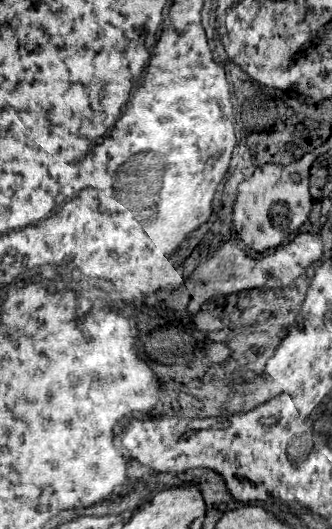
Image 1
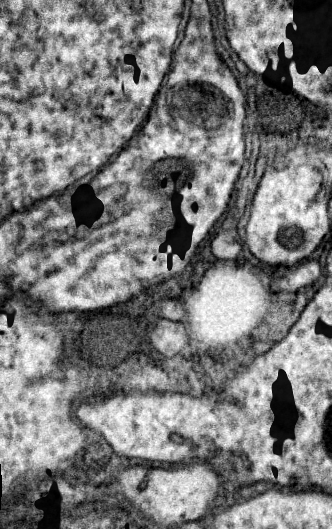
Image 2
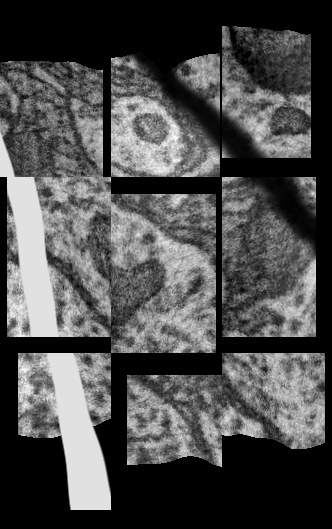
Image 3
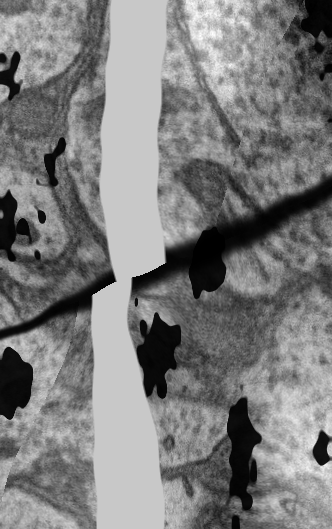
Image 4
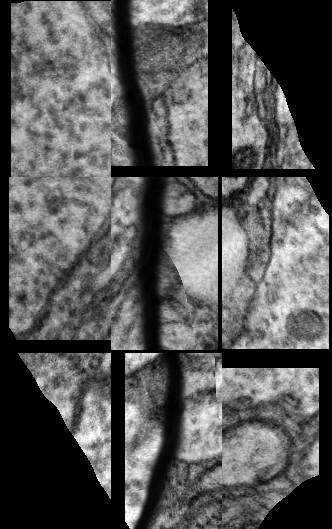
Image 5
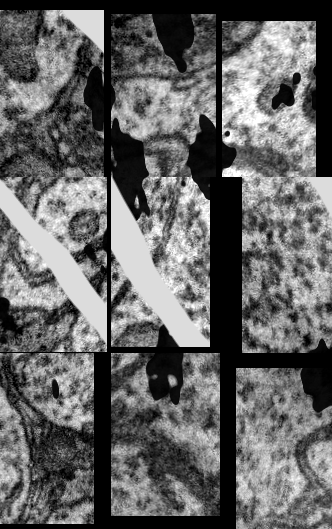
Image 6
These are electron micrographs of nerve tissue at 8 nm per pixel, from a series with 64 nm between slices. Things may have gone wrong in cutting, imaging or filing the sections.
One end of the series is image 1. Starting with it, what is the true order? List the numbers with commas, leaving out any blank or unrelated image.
1, 6, 3, 4, 2, 5

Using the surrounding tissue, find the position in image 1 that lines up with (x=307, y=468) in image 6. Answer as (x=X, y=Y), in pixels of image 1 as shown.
(x=119, y=447)

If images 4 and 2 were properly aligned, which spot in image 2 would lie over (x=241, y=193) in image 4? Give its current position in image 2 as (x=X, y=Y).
(x=119, y=151)

